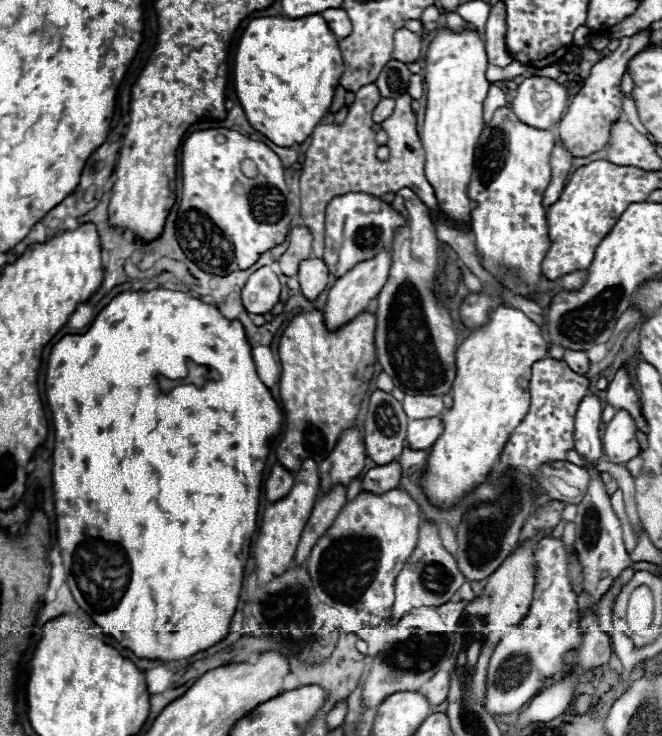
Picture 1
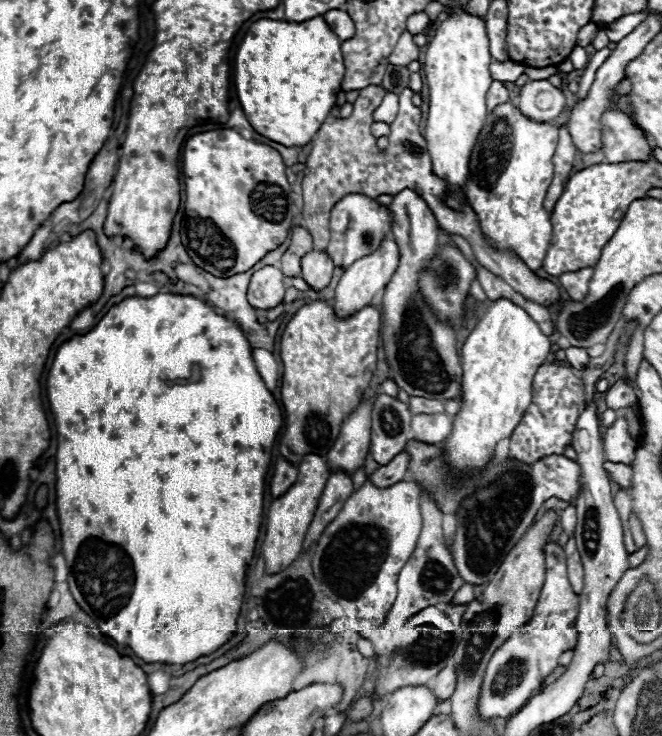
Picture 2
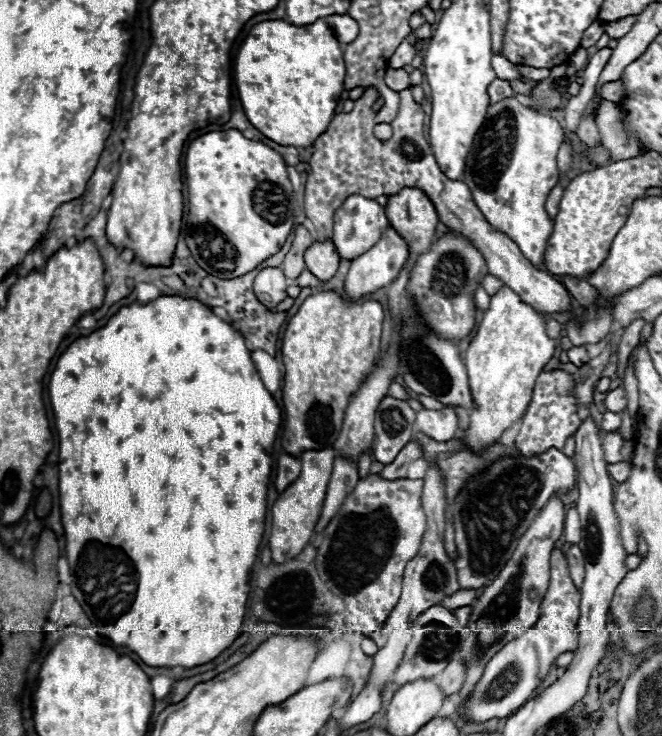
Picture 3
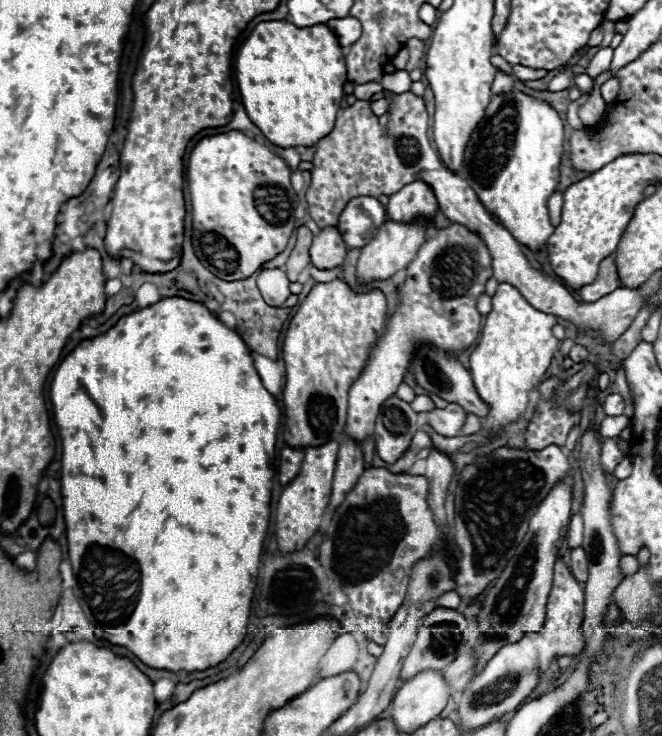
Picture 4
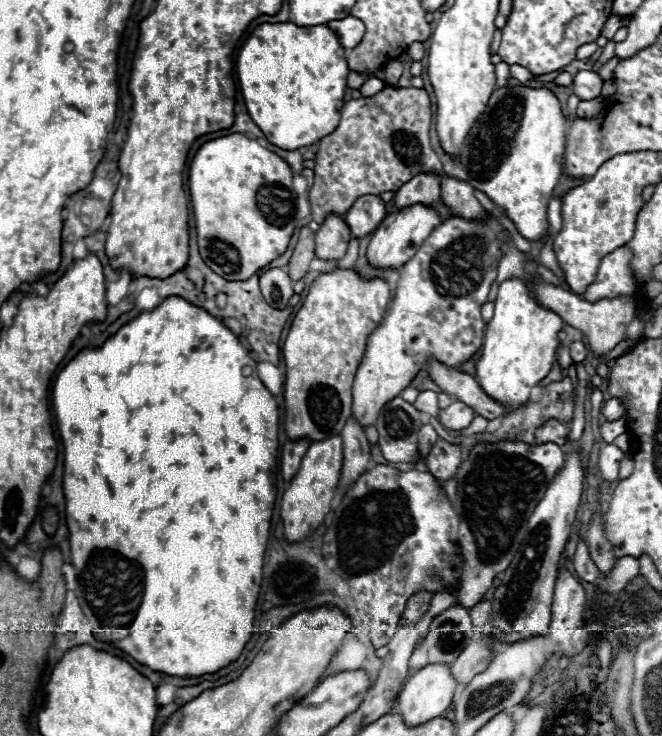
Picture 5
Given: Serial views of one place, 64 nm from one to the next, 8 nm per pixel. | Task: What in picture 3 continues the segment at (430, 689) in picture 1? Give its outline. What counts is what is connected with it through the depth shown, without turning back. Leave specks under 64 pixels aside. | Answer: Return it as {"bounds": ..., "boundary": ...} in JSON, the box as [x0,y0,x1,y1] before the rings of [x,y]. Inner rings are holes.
{"bounds":[434,662,466,696],"boundary":[[[452,662],[434,678],[434,682],[440,686],[444,696],[452,696],[460,690],[464,676],[466,676],[466,666],[462,662]]]}

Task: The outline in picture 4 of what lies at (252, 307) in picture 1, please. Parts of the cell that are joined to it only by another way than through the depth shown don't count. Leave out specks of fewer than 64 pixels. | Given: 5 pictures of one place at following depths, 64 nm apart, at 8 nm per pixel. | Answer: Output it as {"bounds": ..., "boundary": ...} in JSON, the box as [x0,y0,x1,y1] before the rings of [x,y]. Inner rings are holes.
{"bounds":[256,268,290,306],"boundary":[[[280,268],[262,270],[256,278],[256,286],[264,302],[268,302],[268,306],[282,306],[290,296],[290,288],[288,288],[290,280],[286,278],[286,272]]]}

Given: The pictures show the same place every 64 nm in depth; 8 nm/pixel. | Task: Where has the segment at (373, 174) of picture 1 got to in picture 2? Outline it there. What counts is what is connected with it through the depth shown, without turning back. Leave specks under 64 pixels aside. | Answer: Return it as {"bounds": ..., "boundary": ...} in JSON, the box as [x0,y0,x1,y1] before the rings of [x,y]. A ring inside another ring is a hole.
{"bounds":[302,86,560,306],"boundary":[[[366,86],[358,90],[358,98],[354,102],[352,114],[348,118],[336,118],[328,124],[322,124],[320,130],[314,134],[312,150],[306,158],[306,174],[302,180],[302,200],[304,200],[302,218],[304,218],[304,228],[314,236],[314,250],[320,250],[320,252],[326,250],[330,240],[330,230],[328,230],[330,210],[346,194],[358,192],[370,198],[378,198],[380,194],[394,196],[396,192],[410,188],[422,194],[424,202],[434,212],[440,228],[452,234],[460,234],[470,242],[476,260],[484,268],[488,268],[492,274],[506,280],[506,284],[510,284],[516,292],[520,292],[524,298],[532,302],[538,302],[542,306],[560,302],[560,290],[556,288],[556,284],[548,280],[540,280],[536,274],[532,274],[526,268],[526,264],[518,256],[510,252],[494,252],[486,244],[478,228],[478,218],[468,202],[464,204],[462,212],[454,212],[452,208],[446,206],[446,196],[444,196],[446,182],[432,174],[432,162],[426,148],[426,140],[420,134],[422,114],[420,114],[420,108],[412,104],[412,90],[406,88],[398,96],[398,100],[400,100],[398,114],[396,114],[396,120],[390,124],[390,134],[388,134],[390,144],[386,148],[386,154],[380,152],[380,148],[376,146],[376,138],[370,134],[370,126],[374,122],[372,112],[378,108],[378,86]]]}

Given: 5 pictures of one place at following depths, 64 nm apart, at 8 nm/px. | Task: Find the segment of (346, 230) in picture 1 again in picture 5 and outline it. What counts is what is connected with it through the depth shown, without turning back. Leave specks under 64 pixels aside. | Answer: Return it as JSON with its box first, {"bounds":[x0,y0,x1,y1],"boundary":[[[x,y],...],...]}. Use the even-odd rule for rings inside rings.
{"bounds":[344,194,386,240],"boundary":[[[372,194],[360,196],[344,214],[344,222],[350,228],[352,238],[358,238],[358,240],[374,232],[384,218],[386,218],[386,206],[378,196],[372,196]]]}

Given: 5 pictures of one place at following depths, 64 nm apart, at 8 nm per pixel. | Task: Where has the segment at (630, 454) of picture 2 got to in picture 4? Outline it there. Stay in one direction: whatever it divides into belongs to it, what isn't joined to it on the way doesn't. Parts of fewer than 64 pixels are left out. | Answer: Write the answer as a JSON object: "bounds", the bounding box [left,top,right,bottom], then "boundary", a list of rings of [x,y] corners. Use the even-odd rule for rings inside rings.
{"bounds":[600,438,624,474],"boundary":[[[606,438],[606,440],[602,442],[602,452],[600,452],[600,462],[602,462],[604,470],[606,470],[608,474],[612,474],[614,468],[618,466],[618,462],[622,462],[622,460],[624,460],[624,452],[622,452],[622,448],[618,446],[616,438]]]}

